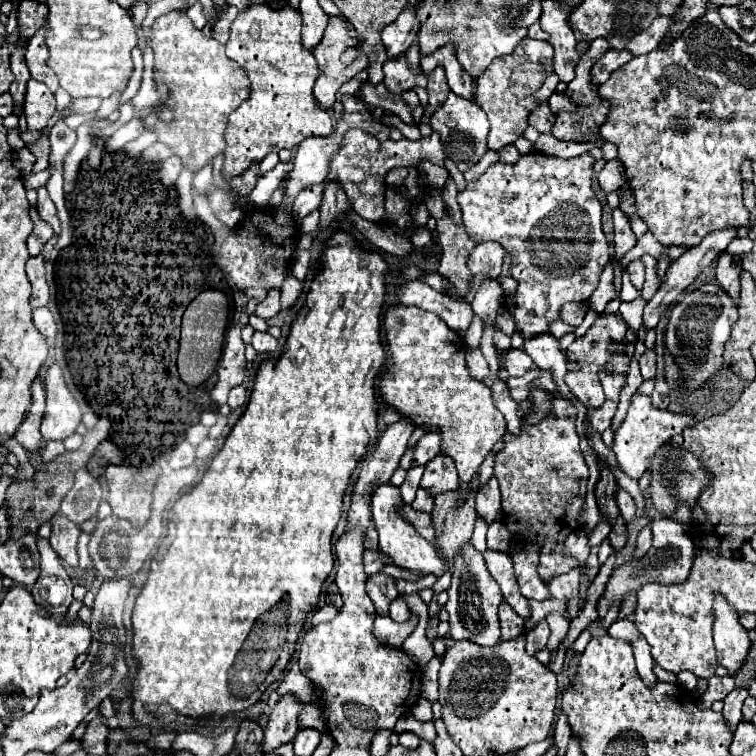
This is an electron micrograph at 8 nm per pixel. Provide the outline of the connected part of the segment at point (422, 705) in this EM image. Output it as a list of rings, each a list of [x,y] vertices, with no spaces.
[[[420,699],[414,707],[412,707],[412,713],[418,721],[432,721],[432,705],[430,701],[426,699]]]

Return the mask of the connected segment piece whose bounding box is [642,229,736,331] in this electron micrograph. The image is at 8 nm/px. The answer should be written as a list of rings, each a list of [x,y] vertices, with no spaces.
[[[724,229],[724,231],[714,231],[714,235],[706,235],[706,239],[700,243],[700,245],[696,245],[696,247],[692,247],[692,249],[688,249],[684,255],[680,255],[676,261],[672,261],[672,267],[668,269],[668,275],[666,275],[666,281],[660,285],[660,289],[656,291],[656,295],[646,303],[646,307],[644,307],[644,321],[642,321],[642,327],[646,329],[646,331],[650,331],[650,329],[654,329],[656,327],[656,323],[658,323],[658,319],[660,319],[660,315],[662,315],[662,309],[666,307],[666,305],[670,305],[708,265],[712,263],[712,261],[717,257],[718,253],[722,253],[726,247],[728,247],[728,243],[732,241],[736,237],[736,229]]]

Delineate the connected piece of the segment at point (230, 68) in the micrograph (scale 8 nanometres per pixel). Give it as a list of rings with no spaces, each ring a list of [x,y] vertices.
[[[170,11],[158,17],[152,25],[150,47],[154,51],[154,83],[160,97],[160,107],[172,111],[172,121],[156,123],[158,141],[170,147],[182,159],[182,165],[192,173],[200,171],[212,159],[224,153],[224,131],[228,115],[240,107],[250,95],[250,81],[240,65],[226,57],[224,45],[214,37],[206,37],[196,29],[184,11]]]

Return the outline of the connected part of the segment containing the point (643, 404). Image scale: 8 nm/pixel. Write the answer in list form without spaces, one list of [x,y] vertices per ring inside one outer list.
[[[636,393],[632,397],[624,423],[620,425],[620,429],[614,431],[612,451],[616,455],[616,463],[618,463],[620,471],[624,471],[630,479],[640,479],[648,471],[650,459],[656,455],[656,451],[664,443],[668,443],[672,435],[680,435],[680,431],[684,431],[684,427],[694,425],[694,423],[696,421],[690,415],[678,415],[678,413],[670,413],[666,409],[656,409],[650,403],[650,397]]]

